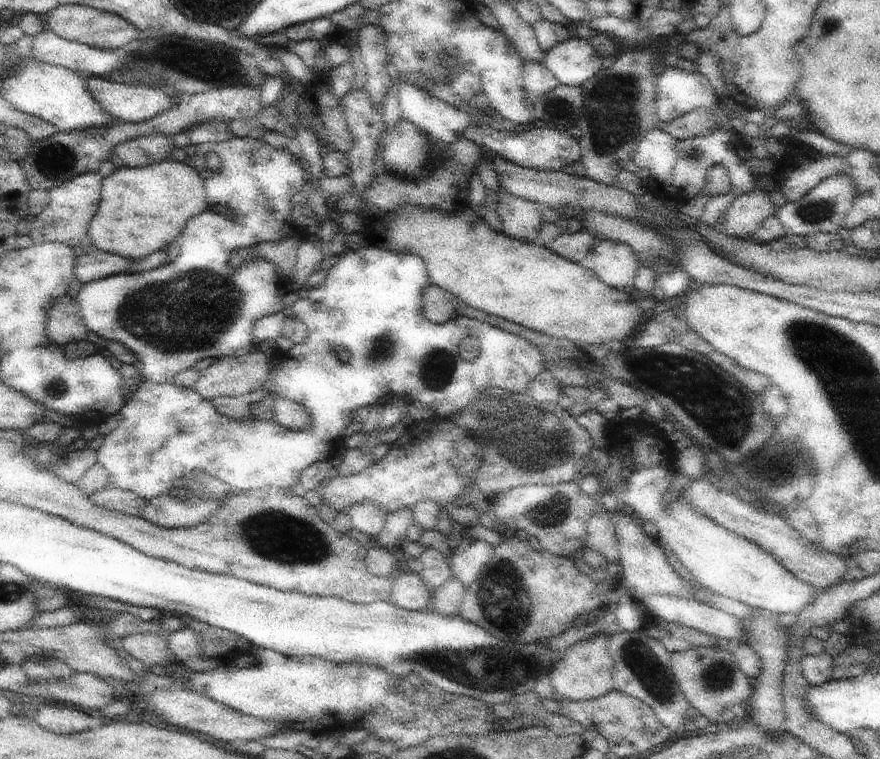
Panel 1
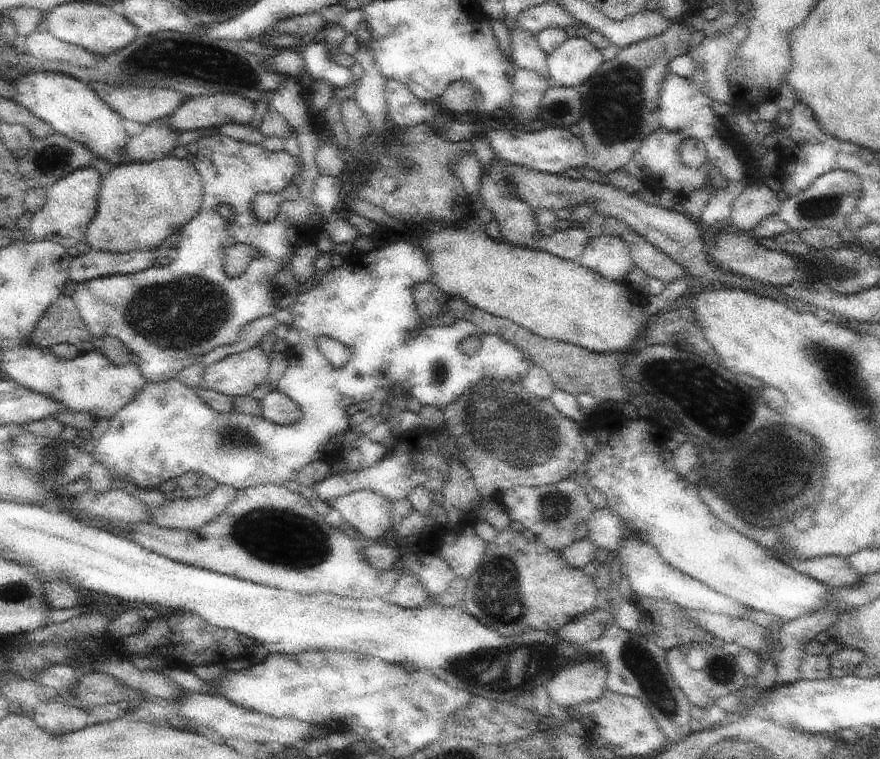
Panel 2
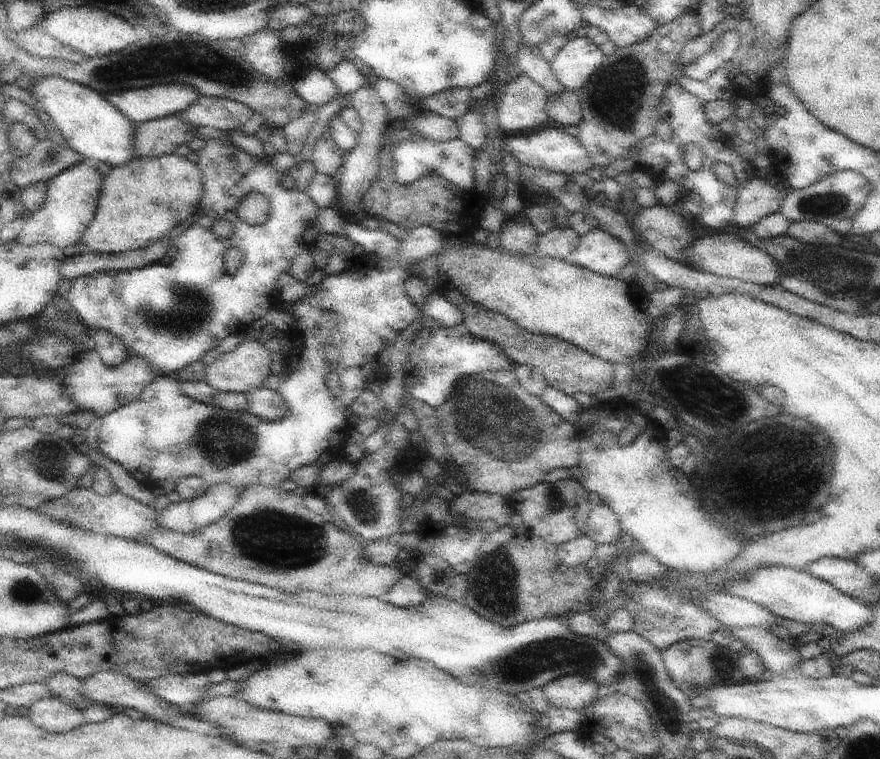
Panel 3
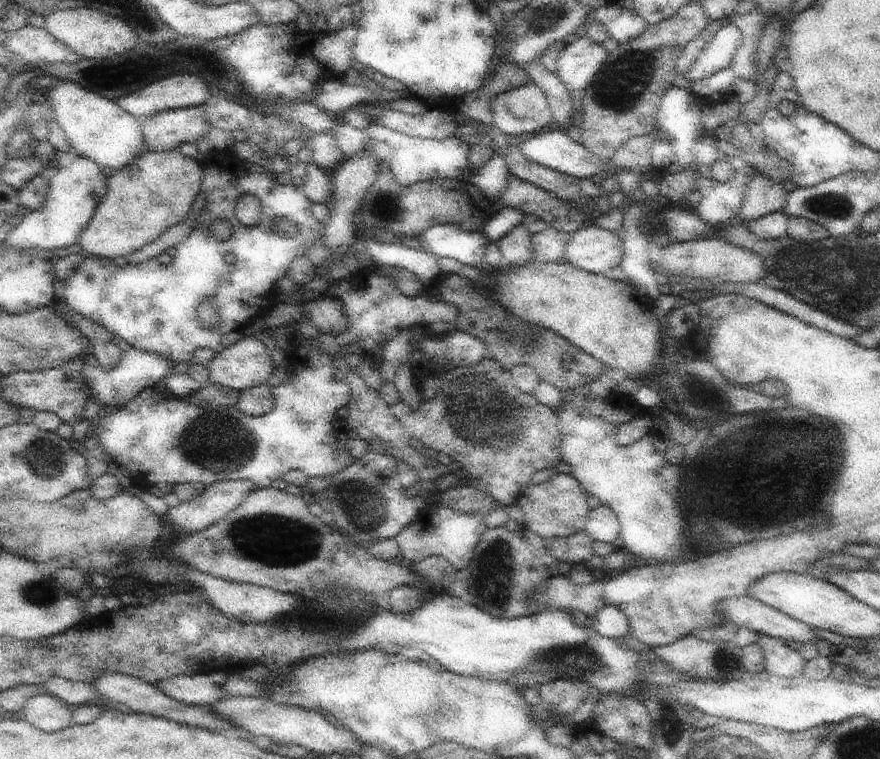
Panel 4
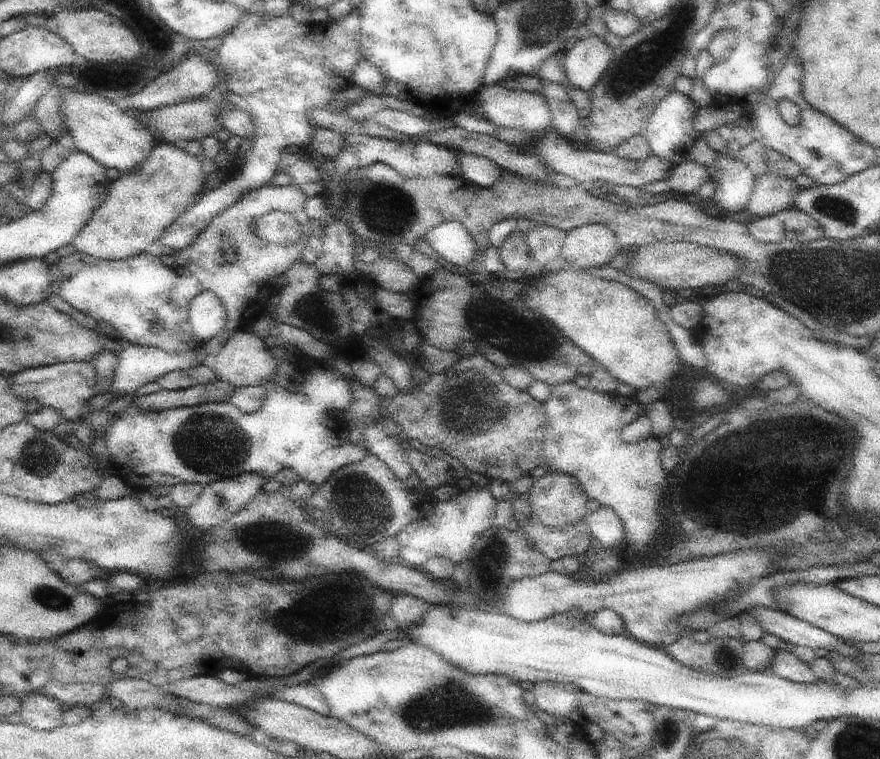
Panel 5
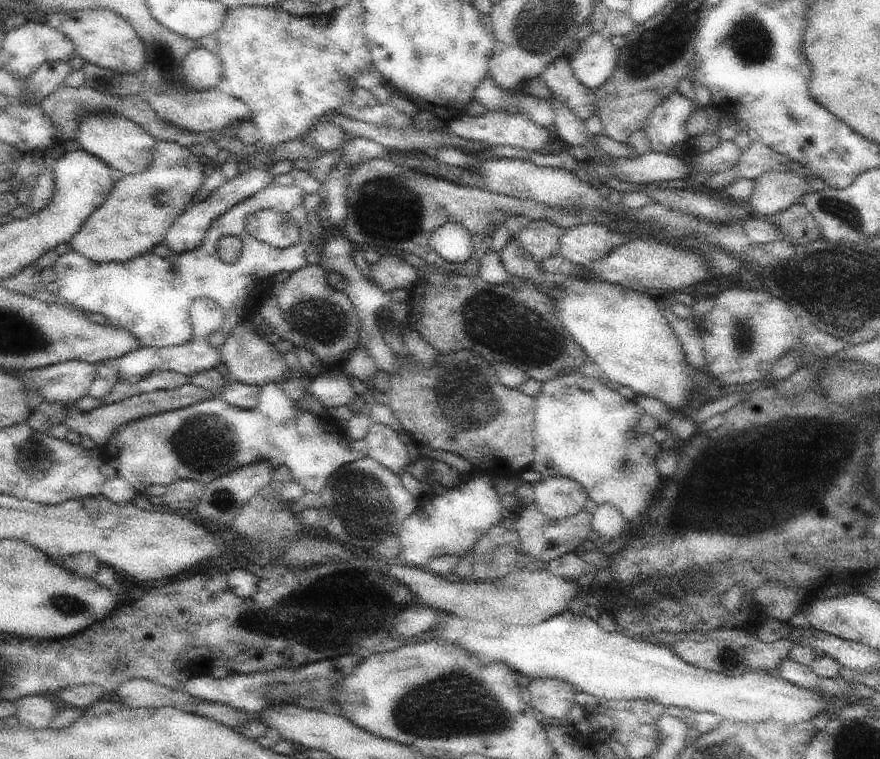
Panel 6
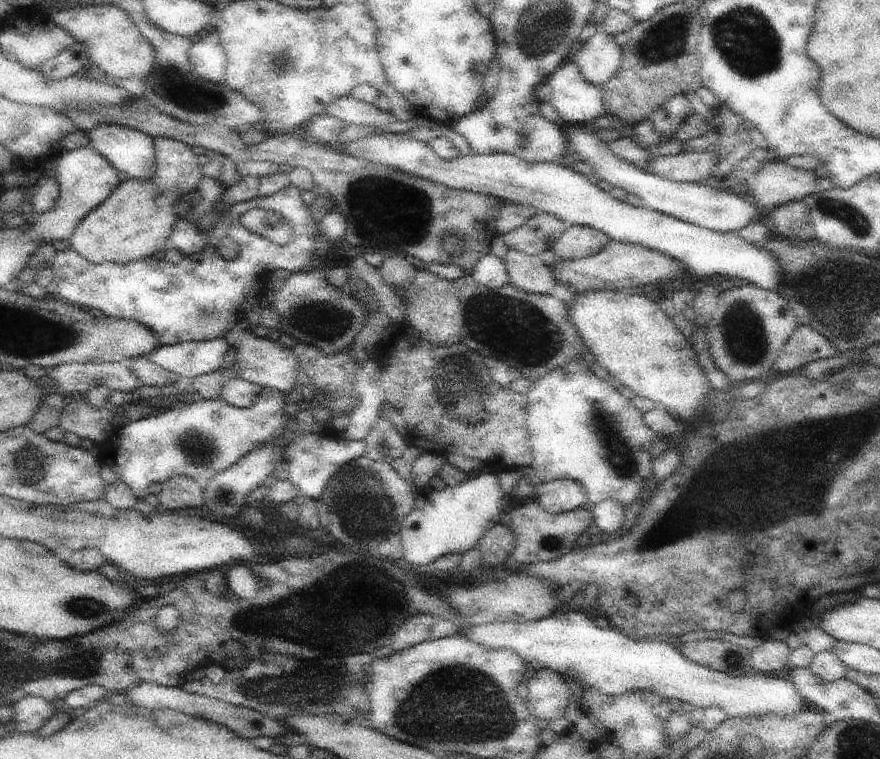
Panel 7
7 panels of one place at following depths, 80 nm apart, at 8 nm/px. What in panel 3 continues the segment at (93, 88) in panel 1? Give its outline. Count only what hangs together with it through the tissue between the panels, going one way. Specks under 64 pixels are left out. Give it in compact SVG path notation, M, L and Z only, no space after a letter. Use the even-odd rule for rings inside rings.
M168 83L115 90L102 96L137 126L185 111L200 94L191 86Z

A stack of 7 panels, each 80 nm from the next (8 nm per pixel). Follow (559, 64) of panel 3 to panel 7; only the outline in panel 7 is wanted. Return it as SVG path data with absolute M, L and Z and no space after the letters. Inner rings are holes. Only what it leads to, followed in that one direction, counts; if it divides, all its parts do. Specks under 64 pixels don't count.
M599 28L573 59L588 82L603 87L620 70L622 57L623 47L616 43L615 36Z

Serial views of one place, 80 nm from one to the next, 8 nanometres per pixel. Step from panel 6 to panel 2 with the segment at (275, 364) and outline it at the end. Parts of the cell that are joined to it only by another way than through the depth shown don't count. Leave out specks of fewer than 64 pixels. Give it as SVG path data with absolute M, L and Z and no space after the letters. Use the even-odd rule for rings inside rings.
M255 346L205 367L202 385L231 397L244 396L269 380L268 370L270 358Z

